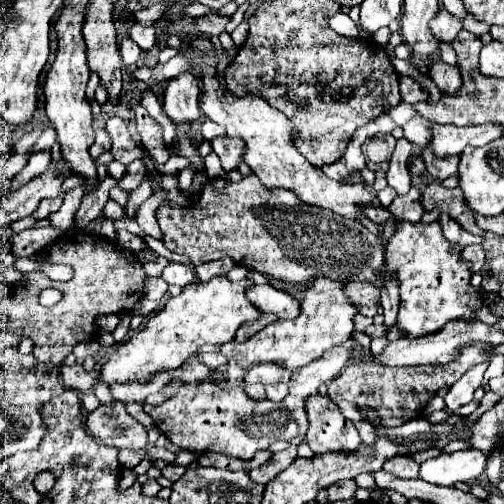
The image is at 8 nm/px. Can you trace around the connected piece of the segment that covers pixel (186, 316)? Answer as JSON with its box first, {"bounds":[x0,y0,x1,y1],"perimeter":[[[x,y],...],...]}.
{"bounds":[102,276,262,384],"perimeter":[[[216,276],[210,282],[194,282],[184,286],[182,294],[170,298],[166,302],[166,306],[152,318],[148,320],[146,328],[142,332],[136,332],[128,342],[118,344],[118,350],[110,356],[110,360],[102,366],[102,380],[106,380],[108,384],[112,382],[130,382],[130,380],[138,380],[138,382],[148,382],[152,378],[152,374],[156,372],[164,372],[164,370],[174,370],[178,366],[184,364],[184,360],[188,360],[192,354],[196,354],[196,350],[204,344],[224,344],[234,340],[236,330],[250,320],[256,320],[262,312],[258,312],[258,308],[246,298],[246,290],[254,286],[252,280],[244,278],[238,282],[228,280],[228,276]]]}

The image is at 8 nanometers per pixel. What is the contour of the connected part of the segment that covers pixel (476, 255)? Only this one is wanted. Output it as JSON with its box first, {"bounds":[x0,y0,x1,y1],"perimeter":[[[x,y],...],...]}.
{"bounds":[462,244,486,272],"perimeter":[[[470,244],[462,250],[462,258],[472,262],[472,272],[480,272],[480,268],[486,260],[486,254],[484,254],[484,248],[480,244]]]}

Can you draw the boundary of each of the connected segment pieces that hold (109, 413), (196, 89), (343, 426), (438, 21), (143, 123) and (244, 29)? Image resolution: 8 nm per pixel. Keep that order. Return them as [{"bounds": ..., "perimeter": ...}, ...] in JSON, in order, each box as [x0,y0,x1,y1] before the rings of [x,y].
[{"bounds":[86,402,148,450],"perimeter":[[[122,402],[102,404],[86,418],[88,432],[100,438],[106,446],[140,450],[148,444],[146,430],[126,412]]]},{"bounds":[164,72,202,124],"perimeter":[[[190,72],[178,74],[174,80],[168,82],[168,88],[164,92],[164,112],[174,122],[188,122],[194,124],[200,120],[202,110],[198,104],[200,98],[200,84],[198,78]]]},{"bounds":[306,396,362,454],"perimeter":[[[312,396],[306,402],[306,410],[310,420],[306,442],[314,454],[356,452],[360,448],[362,440],[356,426],[326,396]]]},{"bounds":[430,10,462,42],"perimeter":[[[440,10],[432,22],[430,28],[434,32],[434,36],[438,36],[438,40],[442,42],[452,42],[454,36],[462,30],[462,18],[456,18],[454,14],[450,14],[448,10]]]},{"bounds":[136,106,170,164],"perimeter":[[[136,106],[136,126],[142,138],[142,146],[158,164],[164,164],[170,158],[170,150],[166,150],[162,138],[162,126],[146,112],[144,106]]]},{"bounds":[231,19,249,46],"perimeter":[[[244,19],[242,23],[231,33],[231,37],[235,45],[242,46],[244,44],[249,30],[248,20]]]}]

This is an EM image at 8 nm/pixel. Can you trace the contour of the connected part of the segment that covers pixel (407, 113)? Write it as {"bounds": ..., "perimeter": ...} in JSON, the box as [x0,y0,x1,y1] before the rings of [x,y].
{"bounds":[390,102,416,126],"perimeter":[[[400,102],[398,106],[394,106],[394,108],[390,108],[390,116],[392,116],[392,120],[399,126],[404,125],[410,118],[414,118],[416,116],[416,112],[414,112],[414,108],[410,106],[410,104],[406,104],[406,102]]]}

